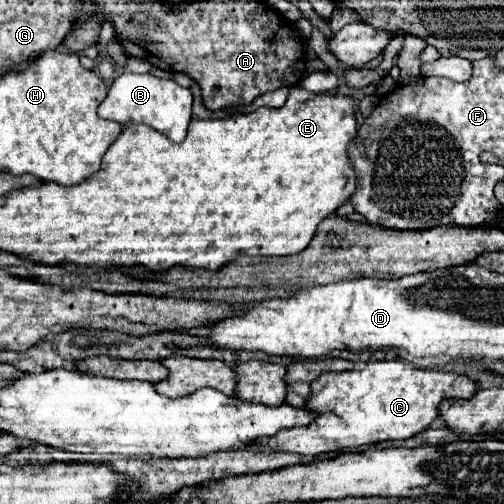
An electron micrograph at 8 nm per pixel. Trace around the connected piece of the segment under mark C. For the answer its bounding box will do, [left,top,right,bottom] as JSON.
[253,361,477,457]

